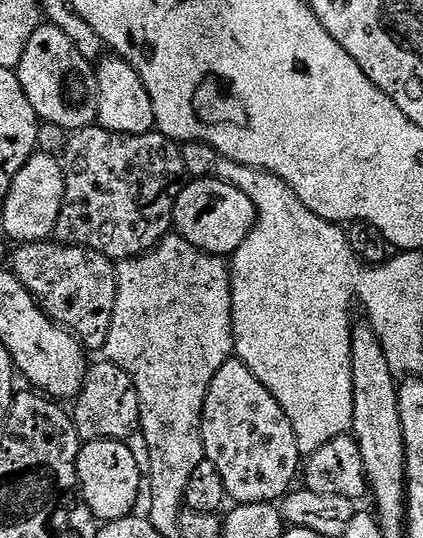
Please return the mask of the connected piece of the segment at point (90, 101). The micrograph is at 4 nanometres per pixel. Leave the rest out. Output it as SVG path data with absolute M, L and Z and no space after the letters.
M41 25L25 47L18 66L20 83L41 120L68 133L93 126L100 117L100 76L94 63L82 55L60 26Z

